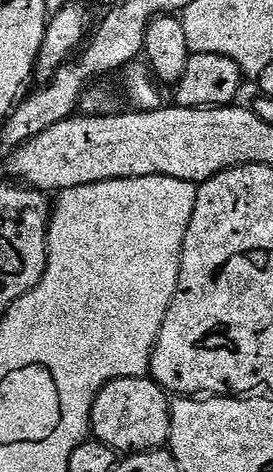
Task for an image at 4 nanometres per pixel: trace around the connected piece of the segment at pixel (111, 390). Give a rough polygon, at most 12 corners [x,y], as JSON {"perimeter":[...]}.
{"perimeter":[[149,376],[107,382],[92,439],[118,454],[164,449],[171,396]]}

